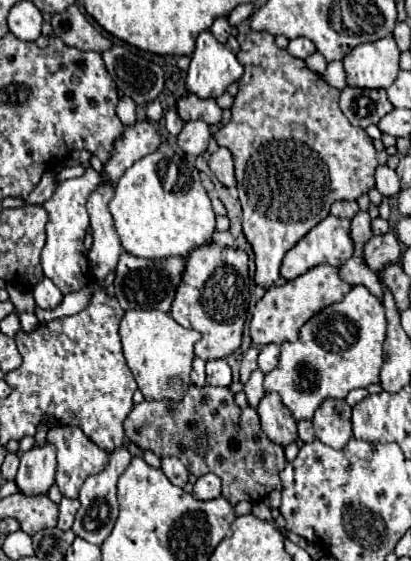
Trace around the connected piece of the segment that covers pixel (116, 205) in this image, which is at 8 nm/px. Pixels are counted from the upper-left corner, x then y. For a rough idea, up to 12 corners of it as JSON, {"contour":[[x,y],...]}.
{"contour":[[154,151],[108,203],[122,249],[186,257],[216,221],[186,157]]}

